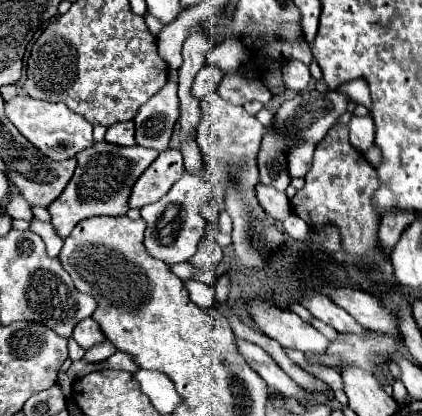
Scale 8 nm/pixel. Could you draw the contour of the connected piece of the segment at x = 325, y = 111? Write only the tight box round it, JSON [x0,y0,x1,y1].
[257,91,347,191]

